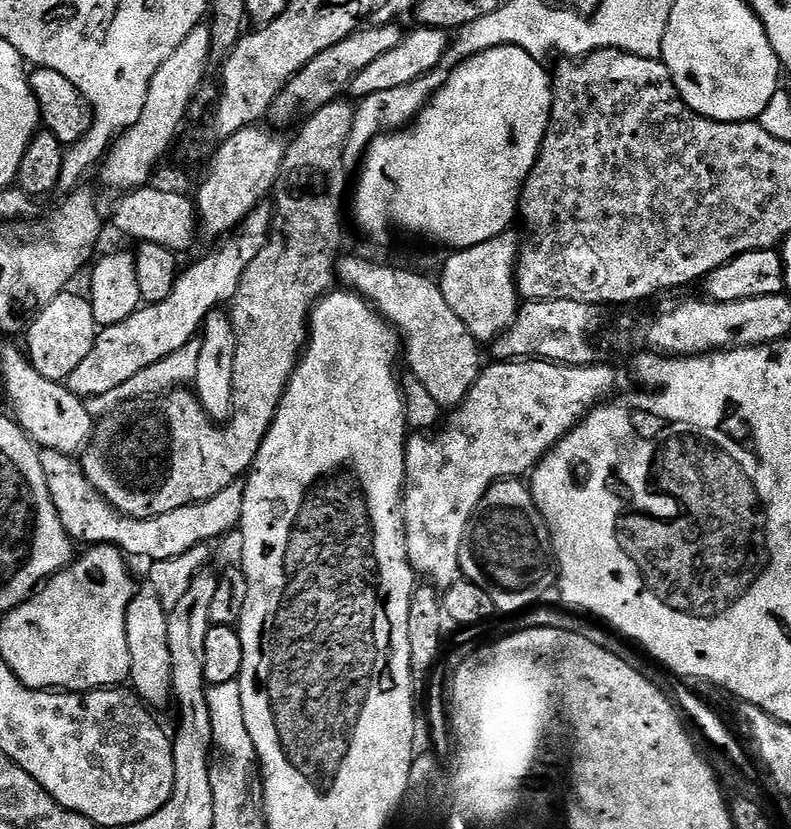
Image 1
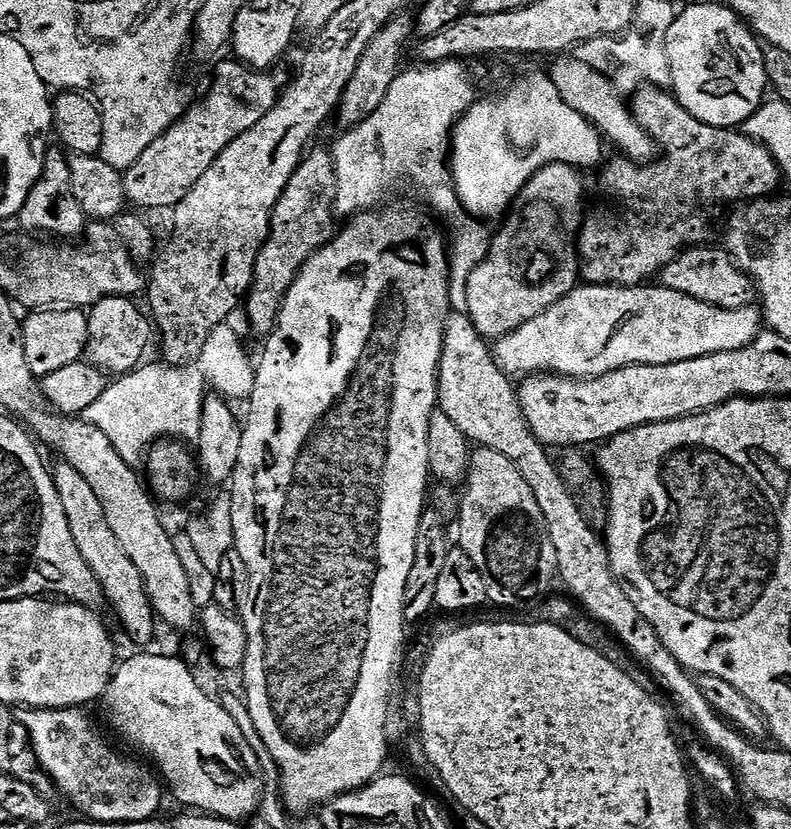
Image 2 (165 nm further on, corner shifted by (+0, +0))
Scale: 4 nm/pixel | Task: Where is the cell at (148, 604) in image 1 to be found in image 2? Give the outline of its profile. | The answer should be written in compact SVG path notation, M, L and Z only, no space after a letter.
M65 462L58 464L57 468L51 469L52 481L58 490L58 498L62 498L62 510L66 510L66 522L70 522L70 534L74 538L74 546L78 546L78 554L82 554L82 562L86 562L94 578L98 578L103 599L106 604L108 600L109 606L116 611L129 638L140 644L150 643L156 632L158 617L152 608L152 600L146 594L142 574L138 574L138 566L130 562L114 530L110 530L110 522L106 522L106 510L102 510L102 502L98 502L86 478L82 478L74 466Z

